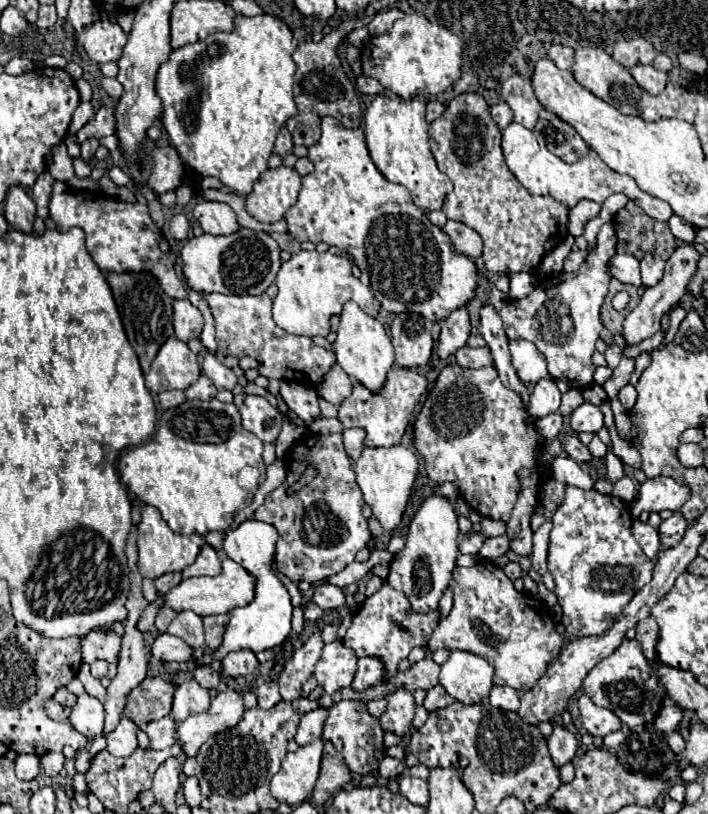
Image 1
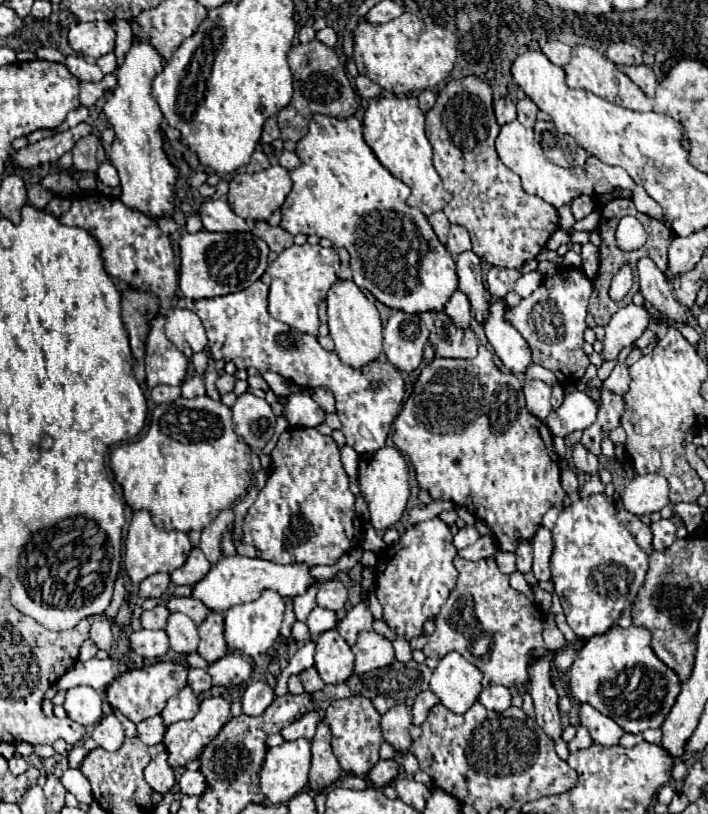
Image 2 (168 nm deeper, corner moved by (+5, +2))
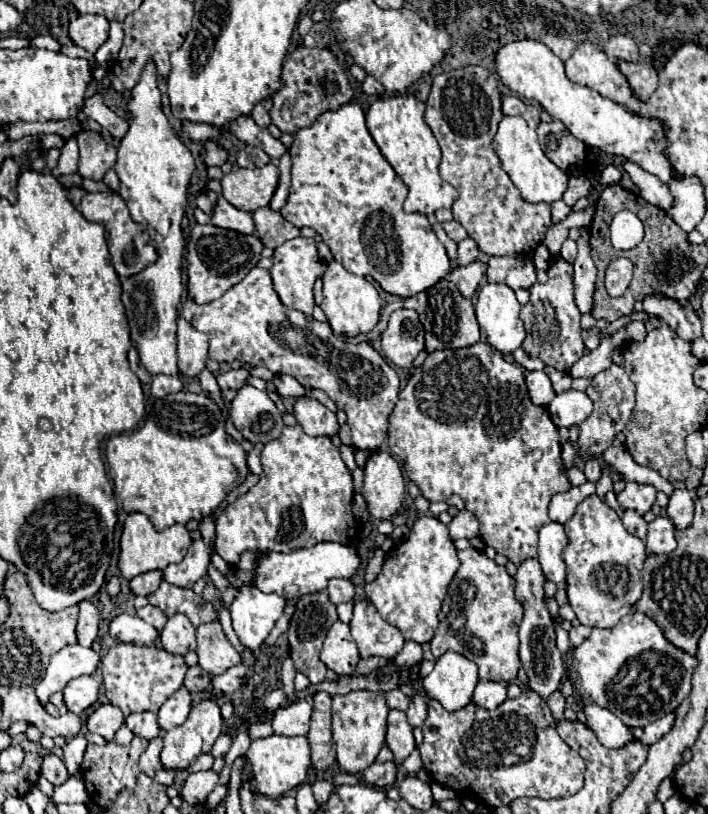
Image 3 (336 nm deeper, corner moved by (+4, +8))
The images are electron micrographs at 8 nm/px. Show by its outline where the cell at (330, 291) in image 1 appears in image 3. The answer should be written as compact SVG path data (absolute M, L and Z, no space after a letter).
M293 238L279 248L275 248L273 254L273 268L271 268L271 278L273 278L273 288L279 296L279 300L287 308L295 308L303 312L305 316L313 316L313 284L317 278L323 276L327 264L317 252L317 244L313 238Z

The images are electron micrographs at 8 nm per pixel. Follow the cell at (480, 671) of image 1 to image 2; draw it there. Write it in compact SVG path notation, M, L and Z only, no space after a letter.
M450 652L438 662L430 680L430 690L448 710L464 714L478 700L482 690L480 682L482 672L458 652Z

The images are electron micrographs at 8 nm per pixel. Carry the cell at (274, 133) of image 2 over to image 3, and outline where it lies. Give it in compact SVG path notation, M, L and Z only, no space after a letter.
M259 102L253 112L251 112L251 118L261 126L261 128L267 128L271 124L271 116L269 116L269 110L271 110L271 102Z

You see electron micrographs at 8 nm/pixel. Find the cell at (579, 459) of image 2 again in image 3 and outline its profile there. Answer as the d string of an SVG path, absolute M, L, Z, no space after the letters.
M589 458L589 460L585 462L583 472L585 472L585 476L587 476L587 480L589 480L589 482L597 482L597 480L599 480L599 476L601 476L599 462L597 462L595 458Z

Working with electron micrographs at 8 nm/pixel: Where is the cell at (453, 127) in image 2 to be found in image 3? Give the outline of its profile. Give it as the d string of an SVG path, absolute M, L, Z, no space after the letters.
M465 66L461 70L451 70L435 76L433 90L427 100L425 122L429 124L441 146L443 158L439 164L439 174L459 192L459 198L453 202L451 208L453 218L467 230L467 234L477 242L479 250L485 252L487 256L515 256L519 252L531 252L543 242L545 232L553 226L551 206L545 202L531 204L523 200L519 188L511 182L511 178L501 166L499 156L491 146L501 118L503 112L501 112L501 94L497 90L497 78L483 66Z

